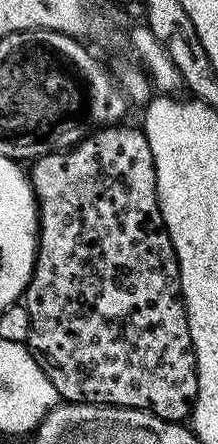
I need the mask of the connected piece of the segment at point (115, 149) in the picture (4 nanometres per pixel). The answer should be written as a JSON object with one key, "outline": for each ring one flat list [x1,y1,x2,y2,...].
{"outline":[[118,123,115,125,100,126,92,130,89,136,83,138,78,145,73,145,70,149,63,150,62,153,48,153,47,155,36,158,31,165,33,170,31,168,28,170,27,176,30,183,33,185,33,193,37,197,39,228,37,231,37,258,33,264,33,274,29,280,29,285,26,287,23,294,23,303,27,307,27,315,31,315,31,331,29,332,27,346,31,356,35,359,35,363,46,373,47,379,54,384,59,397,66,402,79,405,114,405,120,409,142,409,164,421,181,423,192,414,193,403,197,400,197,356,193,350,193,340,191,339,191,331,187,323,187,315,185,314,185,299,181,295,181,272,177,266,177,256,173,250,173,244,169,238,169,233,165,229,161,208,157,202,157,172,155,171,155,159,151,155,151,147,147,143,144,132,142,132,140,128,132,129,131,126,125,124,126,123]]}

